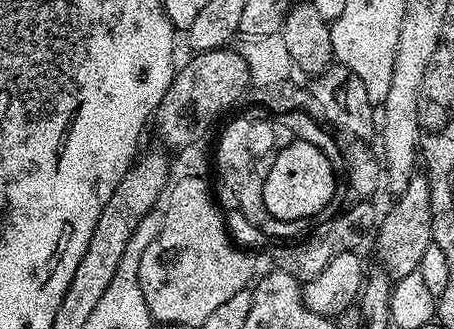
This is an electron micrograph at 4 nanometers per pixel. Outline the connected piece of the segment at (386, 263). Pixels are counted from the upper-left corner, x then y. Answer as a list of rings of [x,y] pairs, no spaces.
[[[419,172],[410,178],[404,190],[398,191],[391,203],[391,211],[385,216],[379,226],[379,233],[373,239],[373,247],[375,246],[375,254],[379,257],[378,265],[392,279],[396,279],[416,273],[425,248],[431,245],[431,193],[426,173]]]

